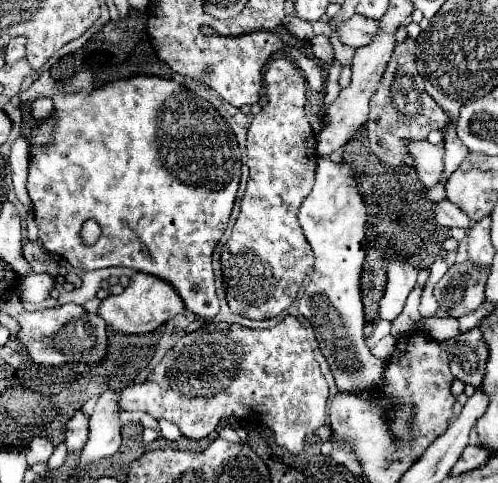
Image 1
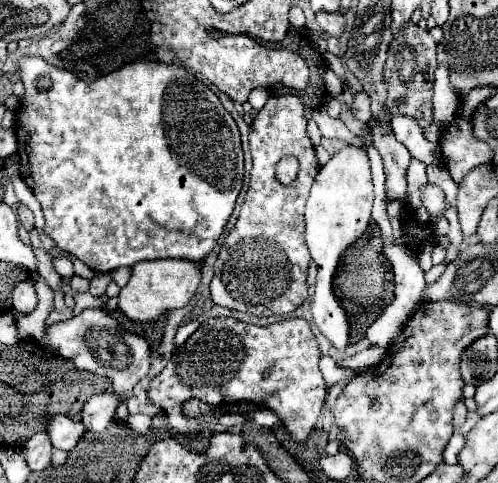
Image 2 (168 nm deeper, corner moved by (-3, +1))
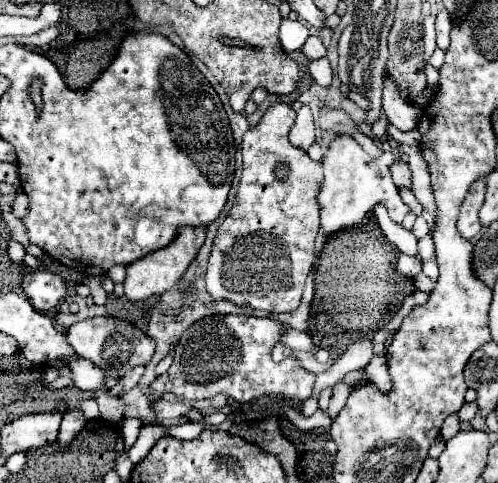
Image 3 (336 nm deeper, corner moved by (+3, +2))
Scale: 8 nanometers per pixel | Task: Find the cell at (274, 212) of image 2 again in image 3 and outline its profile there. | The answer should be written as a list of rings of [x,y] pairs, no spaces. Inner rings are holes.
[[[274,102],[266,110],[262,122],[250,128],[242,138],[244,168],[240,188],[236,194],[236,204],[230,208],[228,216],[218,226],[208,260],[206,284],[208,292],[214,298],[224,298],[238,306],[262,308],[268,312],[292,312],[300,304],[304,280],[312,268],[314,240],[320,228],[320,206],[316,196],[322,186],[322,164],[312,162],[304,150],[288,142],[294,118],[296,112],[288,104]],[[280,162],[288,164],[288,176],[284,180],[276,176],[276,166]]]

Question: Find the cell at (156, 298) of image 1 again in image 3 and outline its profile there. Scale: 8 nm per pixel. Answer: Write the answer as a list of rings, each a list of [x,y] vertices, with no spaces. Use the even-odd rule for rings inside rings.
[[[206,228],[180,230],[178,238],[174,238],[174,242],[170,242],[170,246],[164,246],[162,250],[156,250],[154,254],[148,254],[146,258],[140,258],[138,262],[130,264],[126,280],[124,280],[124,296],[132,302],[138,302],[138,300],[148,300],[154,294],[156,296],[164,294],[186,272],[186,268],[190,266],[190,262],[198,254],[200,246],[204,244],[204,238],[206,238]]]

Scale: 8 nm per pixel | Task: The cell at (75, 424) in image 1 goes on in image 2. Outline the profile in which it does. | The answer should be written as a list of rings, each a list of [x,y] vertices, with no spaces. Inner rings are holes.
[[[102,393],[102,395],[90,397],[82,409],[84,429],[94,435],[100,435],[112,423],[118,403],[120,399],[114,393]]]

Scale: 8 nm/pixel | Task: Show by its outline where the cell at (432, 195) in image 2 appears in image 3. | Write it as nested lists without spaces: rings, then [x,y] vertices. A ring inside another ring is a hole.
[[[394,160],[394,164],[390,166],[392,178],[398,186],[410,186],[410,168],[408,164],[404,164],[402,160]]]

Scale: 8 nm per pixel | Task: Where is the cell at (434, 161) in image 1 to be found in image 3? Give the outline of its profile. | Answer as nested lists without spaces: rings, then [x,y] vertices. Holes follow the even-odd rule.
[[[386,74],[386,86],[384,86],[384,96],[382,96],[382,108],[384,108],[390,124],[394,124],[402,132],[414,130],[418,126],[418,118],[422,114],[420,108],[408,104],[398,94],[398,88],[394,86],[394,80],[388,74]]]

